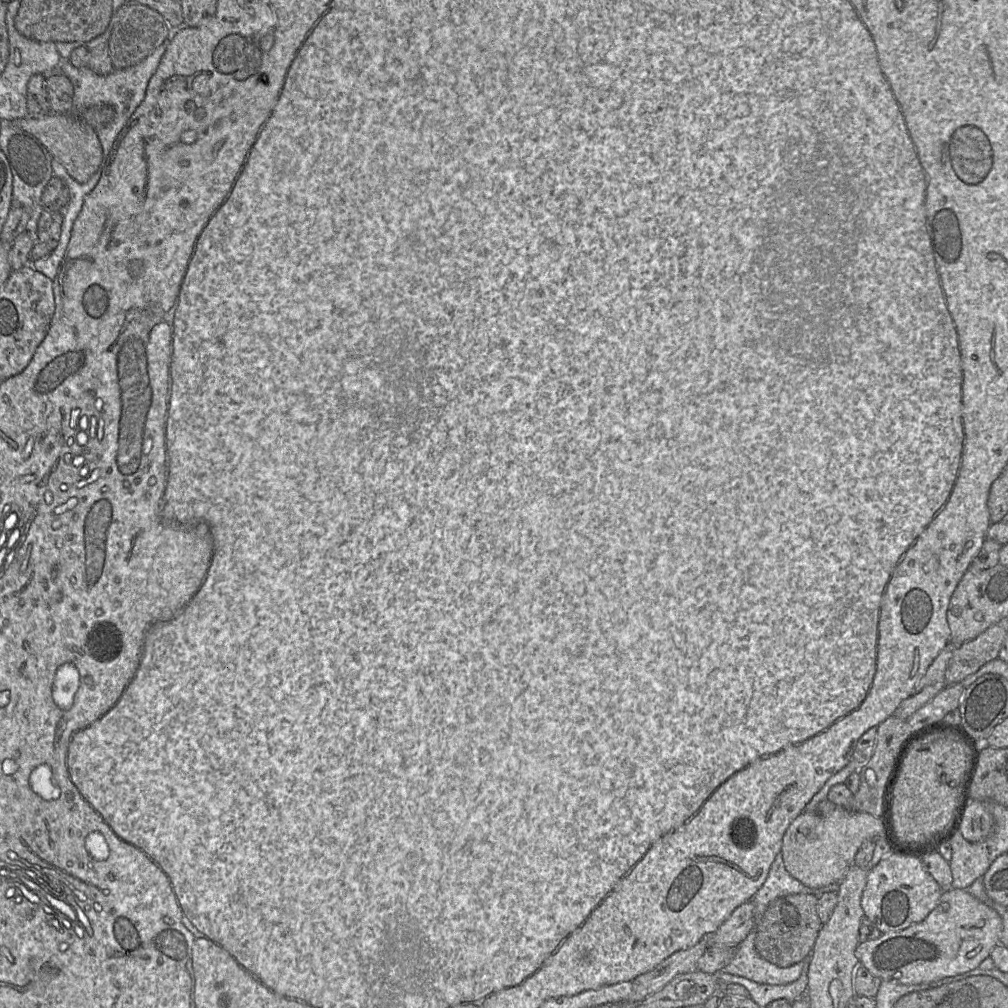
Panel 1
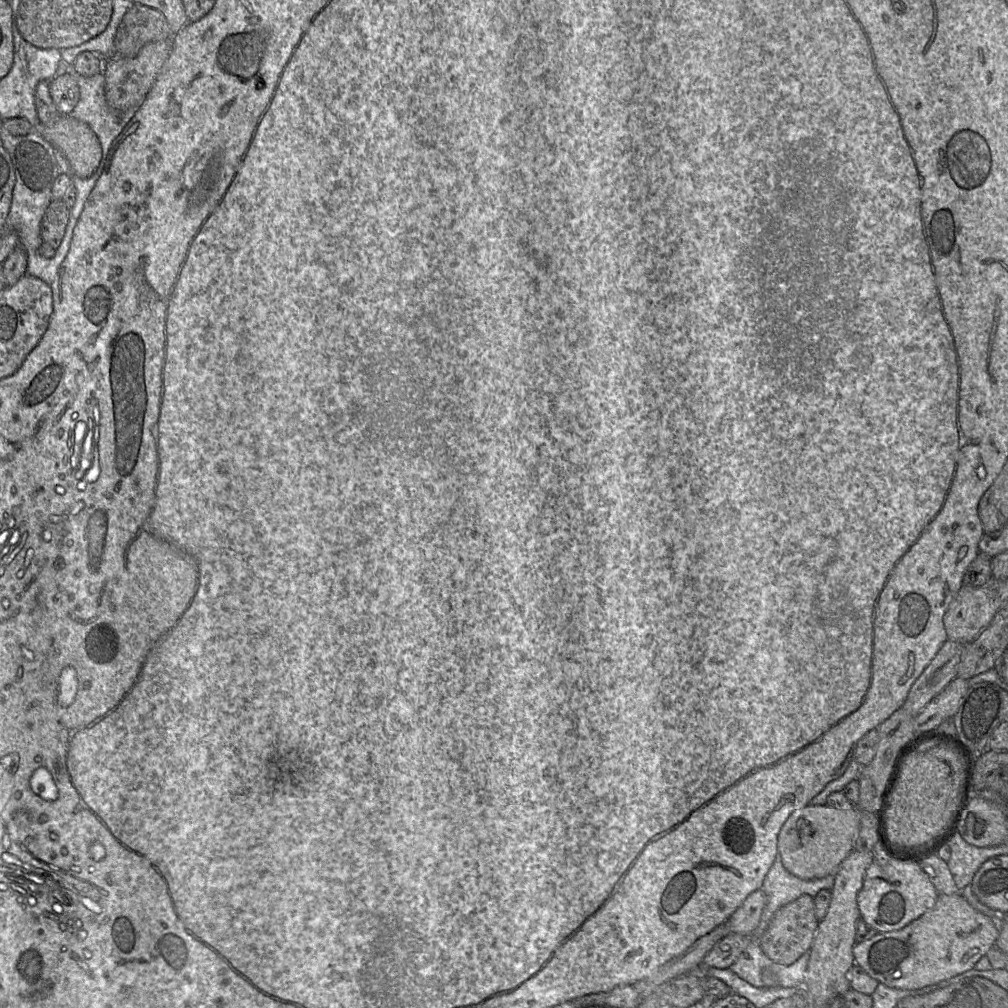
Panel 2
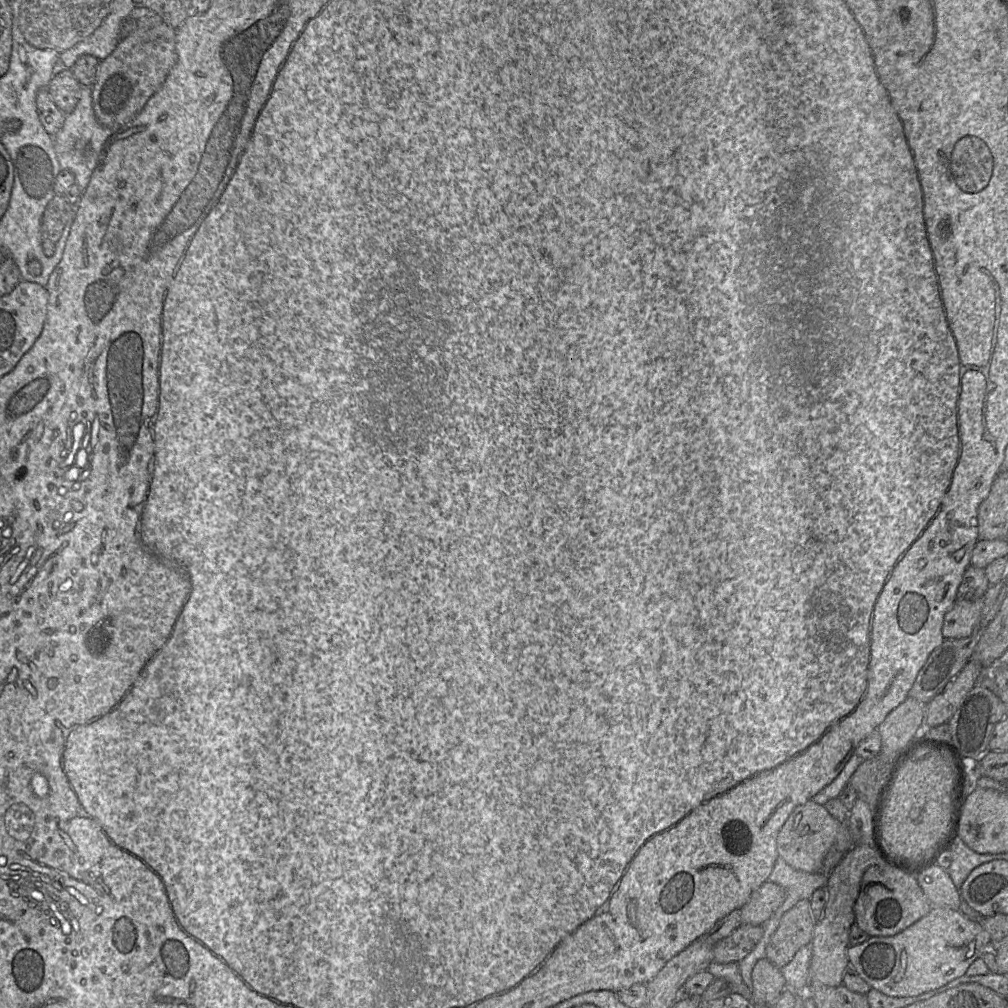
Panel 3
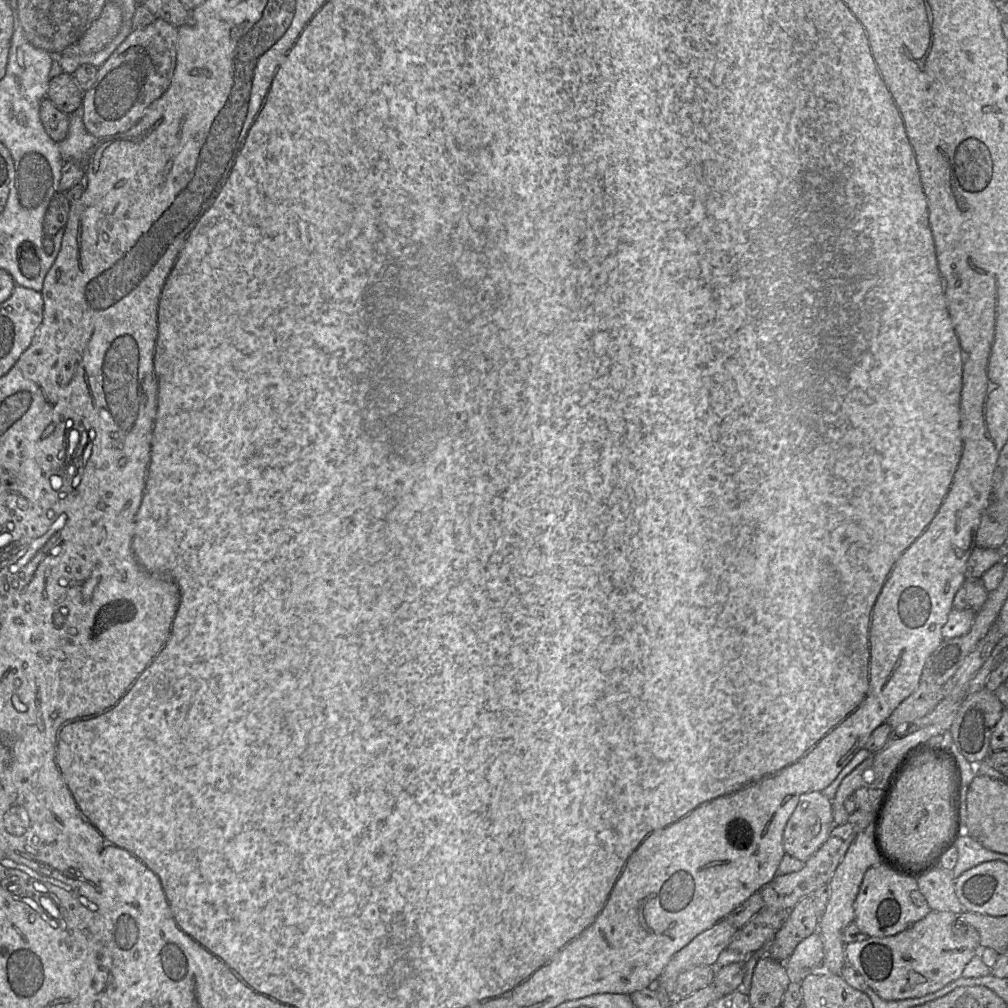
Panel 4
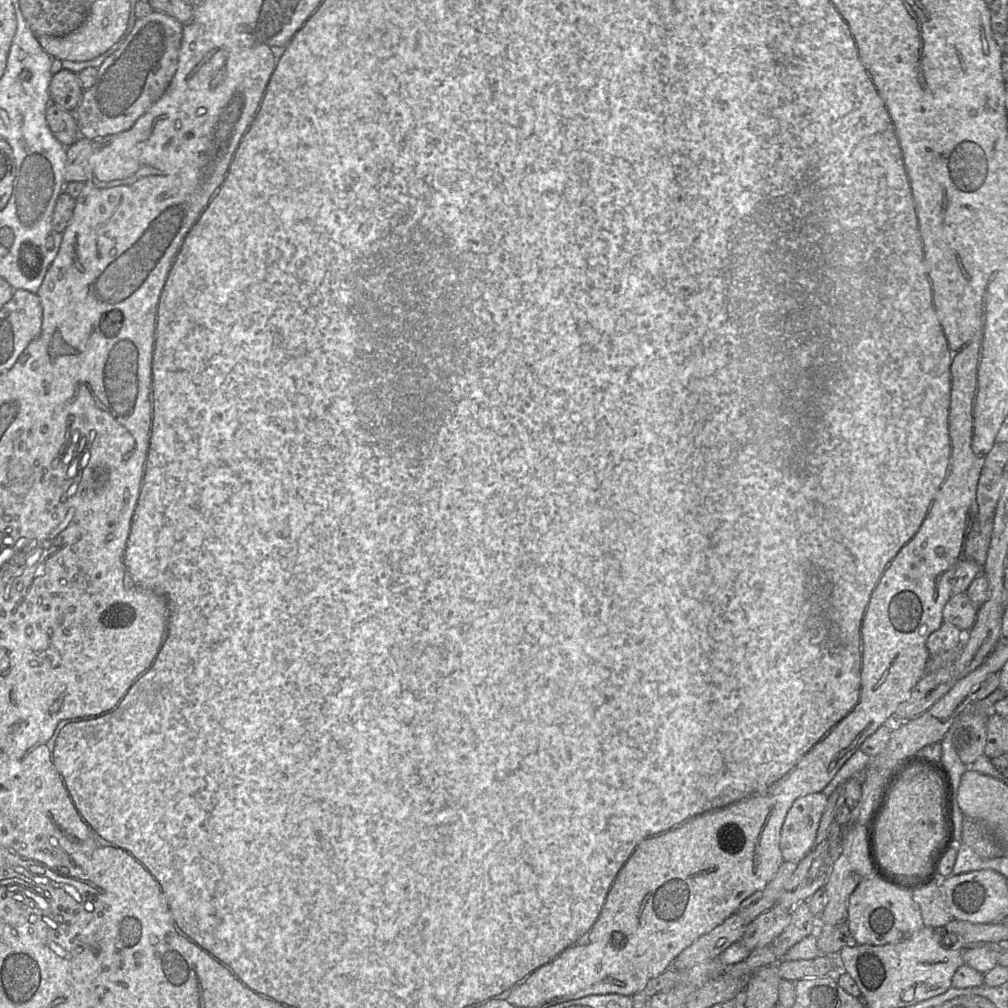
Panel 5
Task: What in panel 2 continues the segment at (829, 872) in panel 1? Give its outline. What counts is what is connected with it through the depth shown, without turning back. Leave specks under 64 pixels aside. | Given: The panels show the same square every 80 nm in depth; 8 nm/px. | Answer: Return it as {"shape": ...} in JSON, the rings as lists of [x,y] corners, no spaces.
{"shape":[[[806,805],[805,807],[801,809],[795,810],[786,820],[786,822],[783,824],[779,834],[778,834],[778,853],[781,856],[782,863],[784,867],[793,875],[804,879],[804,880],[811,880],[811,879],[819,879],[823,878],[827,875],[833,874],[835,875],[838,867],[842,863],[842,861],[853,851],[854,845],[856,842],[856,839],[859,834],[859,828],[860,828],[860,811],[853,807],[851,809],[836,809],[833,807],[830,807],[828,805]]]}

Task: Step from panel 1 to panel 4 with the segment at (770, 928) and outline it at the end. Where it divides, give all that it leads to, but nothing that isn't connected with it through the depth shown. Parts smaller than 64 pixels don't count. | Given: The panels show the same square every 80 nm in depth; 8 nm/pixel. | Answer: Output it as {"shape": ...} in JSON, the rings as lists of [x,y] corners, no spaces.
{"shape":[[[811,896],[802,898],[789,912],[787,920],[776,933],[769,957],[785,963],[797,945],[818,931],[818,916]]]}

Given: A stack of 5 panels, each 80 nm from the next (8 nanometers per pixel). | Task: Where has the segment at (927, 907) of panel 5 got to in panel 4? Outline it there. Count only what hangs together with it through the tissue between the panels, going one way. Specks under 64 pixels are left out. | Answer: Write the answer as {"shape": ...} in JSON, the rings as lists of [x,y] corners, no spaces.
{"shape":[[[936,867],[920,876],[917,881],[931,911],[948,911],[956,915],[966,911],[955,893],[951,871]]]}

